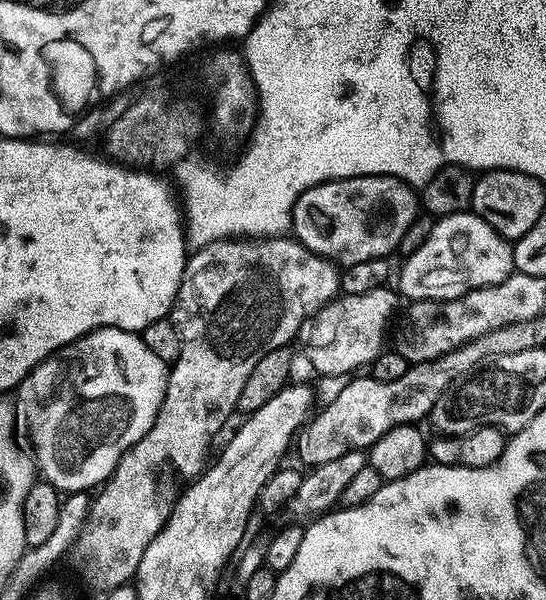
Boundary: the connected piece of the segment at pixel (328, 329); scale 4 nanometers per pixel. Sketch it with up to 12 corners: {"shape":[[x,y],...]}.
{"shape":[[339,295],[311,319],[306,356],[348,376],[383,351],[399,295]]}

